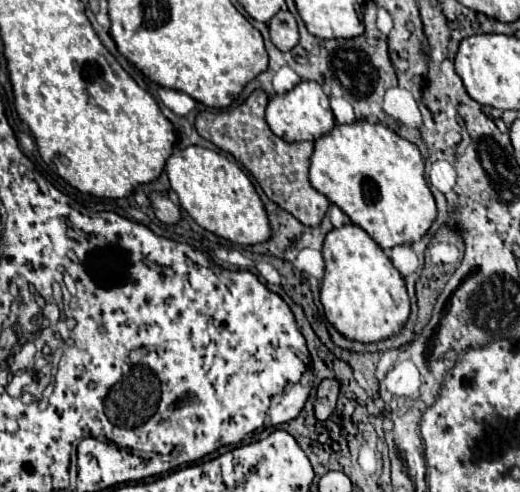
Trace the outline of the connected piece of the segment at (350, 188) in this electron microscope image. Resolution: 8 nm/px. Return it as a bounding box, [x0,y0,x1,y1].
[309,121,437,251]

